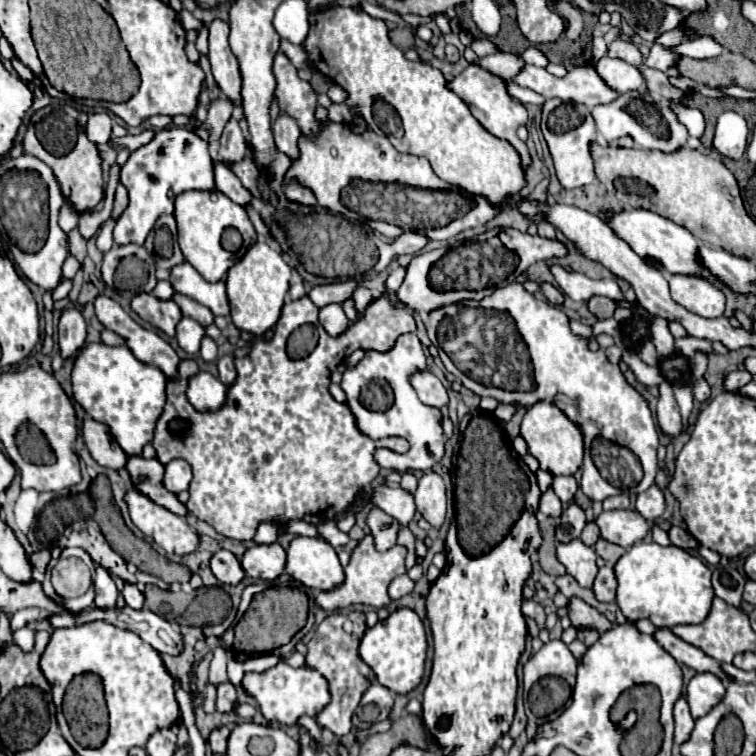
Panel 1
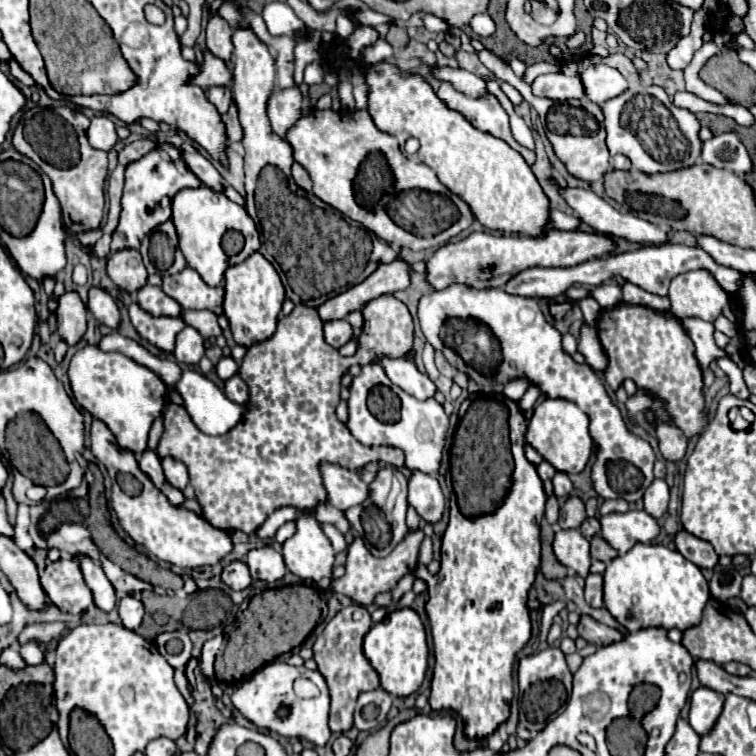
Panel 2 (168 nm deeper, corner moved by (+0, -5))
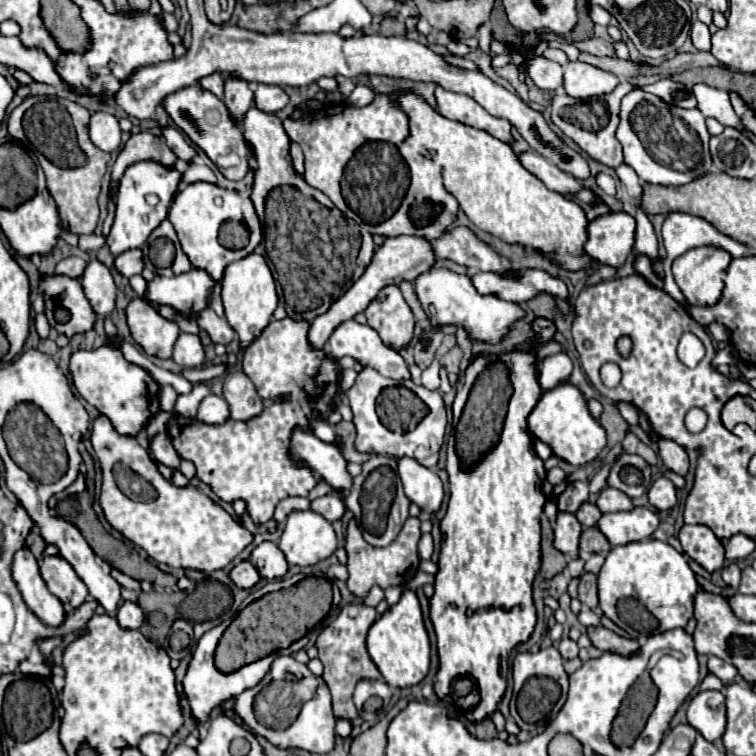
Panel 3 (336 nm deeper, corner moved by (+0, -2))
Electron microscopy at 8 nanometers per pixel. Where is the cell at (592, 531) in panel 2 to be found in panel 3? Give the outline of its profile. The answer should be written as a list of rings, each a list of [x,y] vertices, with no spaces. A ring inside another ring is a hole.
[[[584,503],[584,505],[576,511],[576,517],[578,517],[578,521],[582,523],[582,527],[594,527],[594,525],[598,523],[598,519],[602,517],[602,513],[600,513],[600,509],[598,509],[596,505]]]

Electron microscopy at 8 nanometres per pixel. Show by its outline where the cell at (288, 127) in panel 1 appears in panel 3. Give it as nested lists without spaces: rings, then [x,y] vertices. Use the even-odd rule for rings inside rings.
[[[258,85],[254,93],[254,105],[268,113],[278,113],[288,105],[290,97],[278,85]]]

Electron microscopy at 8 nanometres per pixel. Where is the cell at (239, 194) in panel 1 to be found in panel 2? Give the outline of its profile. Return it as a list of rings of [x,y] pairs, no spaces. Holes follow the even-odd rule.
[[[180,150],[180,156],[182,156],[184,164],[188,164],[188,168],[196,174],[196,178],[198,178],[204,186],[222,192],[220,172],[214,168],[214,164],[212,164],[208,158],[204,158],[200,152],[190,152],[190,150]]]

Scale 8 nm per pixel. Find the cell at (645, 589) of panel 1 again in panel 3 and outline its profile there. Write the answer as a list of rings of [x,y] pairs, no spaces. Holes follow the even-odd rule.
[[[656,539],[614,547],[598,575],[600,609],[634,639],[686,627],[694,615],[694,597],[698,591],[700,585],[684,555]]]

